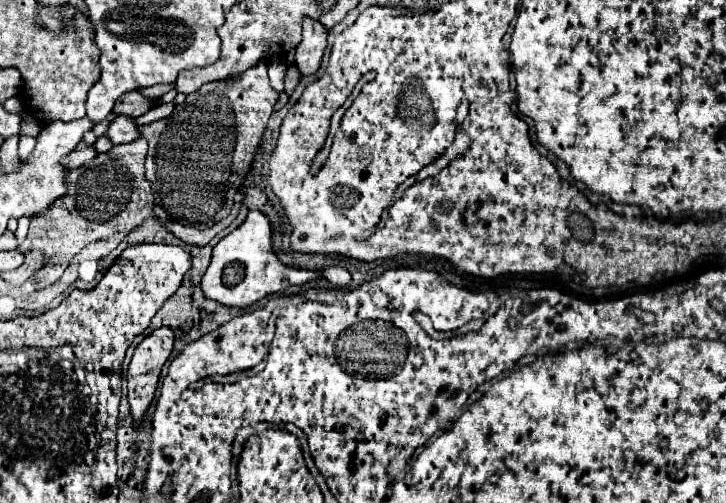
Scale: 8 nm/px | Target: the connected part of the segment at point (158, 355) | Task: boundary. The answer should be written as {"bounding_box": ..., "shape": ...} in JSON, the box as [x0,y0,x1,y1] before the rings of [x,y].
{"bounding_box":[128,327,174,425],"shape":[[[168,327],[152,331],[134,351],[128,367],[128,403],[136,425],[142,425],[154,399],[162,365],[168,361],[174,345],[174,333]]]}

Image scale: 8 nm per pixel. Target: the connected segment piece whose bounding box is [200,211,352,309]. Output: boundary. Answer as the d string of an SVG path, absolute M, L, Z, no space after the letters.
M250 211L246 221L234 229L230 235L220 239L220 243L214 247L210 267L206 275L202 277L202 291L206 299L218 301L220 305L226 307L252 307L260 299L276 293L276 291L286 291L300 287L314 277L324 275L334 287L348 287L352 283L352 277L346 269L342 267L326 267L324 271L308 271L308 269L296 269L296 267L286 267L282 265L276 255L272 253L272 241L270 241L270 223L266 215L260 211Z

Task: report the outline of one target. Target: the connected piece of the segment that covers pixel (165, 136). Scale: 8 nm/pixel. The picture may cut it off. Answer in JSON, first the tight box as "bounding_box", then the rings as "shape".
{"bounding_box":[140,61,278,229],"shape":[[[260,61],[252,69],[236,73],[226,81],[202,85],[196,93],[190,93],[182,105],[176,105],[168,117],[140,127],[140,135],[148,141],[146,179],[152,185],[156,205],[160,205],[172,221],[206,229],[230,215],[236,193],[240,191],[240,185],[244,183],[244,177],[250,171],[252,159],[260,147],[276,99],[278,93],[268,81],[268,63]]]}

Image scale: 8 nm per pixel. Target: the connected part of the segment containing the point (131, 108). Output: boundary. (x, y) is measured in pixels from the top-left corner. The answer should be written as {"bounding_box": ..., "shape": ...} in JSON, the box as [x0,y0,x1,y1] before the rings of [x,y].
{"bounding_box":[114,91,154,117],"shape":[[[132,91],[132,93],[124,93],[124,97],[118,99],[118,103],[114,105],[114,115],[116,117],[140,117],[144,115],[150,107],[152,107],[154,99],[148,99],[148,97],[142,97],[138,91]]]}

